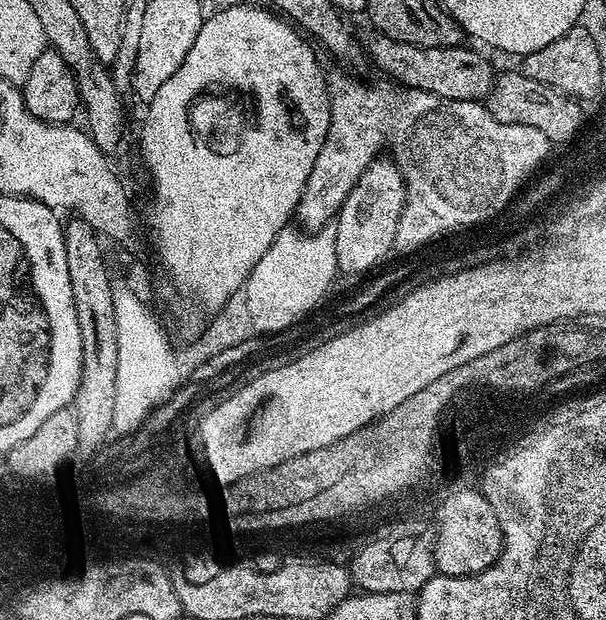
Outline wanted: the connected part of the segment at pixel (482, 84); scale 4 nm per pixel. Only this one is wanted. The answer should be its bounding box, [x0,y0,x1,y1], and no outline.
[369,33,495,102]

